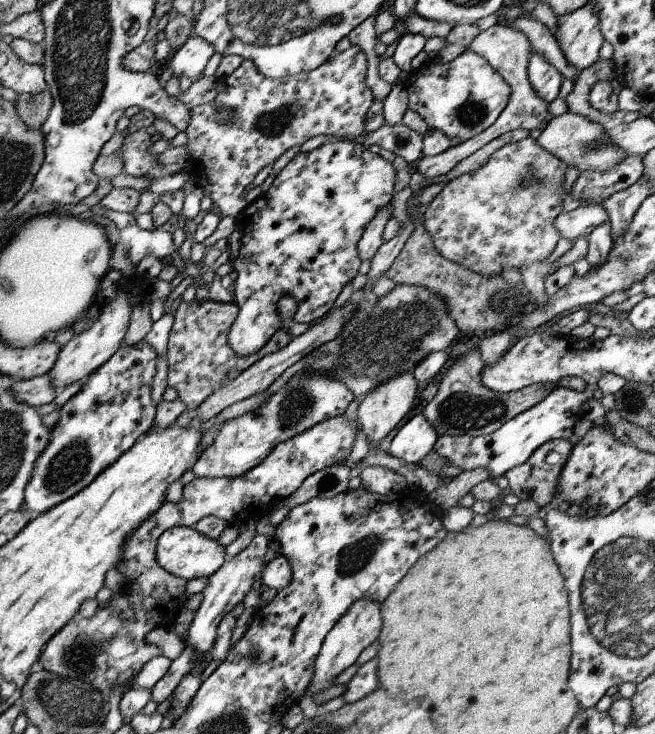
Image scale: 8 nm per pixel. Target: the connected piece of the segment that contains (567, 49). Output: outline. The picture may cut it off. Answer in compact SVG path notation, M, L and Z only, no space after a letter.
M586 4L557 18L554 37L568 64L580 71L592 66L599 60L599 51L605 41L600 30L598 10L592 4Z

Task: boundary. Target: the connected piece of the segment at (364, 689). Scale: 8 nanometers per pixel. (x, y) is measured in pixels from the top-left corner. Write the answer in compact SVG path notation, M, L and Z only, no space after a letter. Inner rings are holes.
M374 658L364 665L360 665L358 672L352 676L352 679L346 684L346 692L343 693L342 698L347 704L351 704L373 694L377 688L378 680L378 658Z

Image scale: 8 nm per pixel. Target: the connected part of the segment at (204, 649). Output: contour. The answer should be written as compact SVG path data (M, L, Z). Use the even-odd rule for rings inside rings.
M257 535L252 542L240 554L234 558L228 558L227 561L208 578L206 588L202 592L202 603L190 629L188 630L188 638L186 645L192 646L194 652L198 656L205 656L214 648L214 638L216 638L218 626L224 620L224 616L236 607L237 604L243 602L245 596L253 588L253 584L257 579L262 578L262 570L268 562L264 561L265 554L272 540L263 535Z

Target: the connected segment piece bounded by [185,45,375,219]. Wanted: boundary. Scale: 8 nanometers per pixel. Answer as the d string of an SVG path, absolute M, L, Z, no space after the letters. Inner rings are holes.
M357 45L350 46L344 52L334 52L330 60L311 72L285 79L267 78L262 72L258 72L252 60L241 60L232 74L216 80L216 97L212 103L192 108L190 124L185 131L188 137L186 170L192 181L202 187L205 194L210 194L216 211L222 217L236 219L249 206L246 199L241 198L246 186L252 184L257 174L264 167L274 164L286 150L296 145L302 146L317 135L326 135L329 141L358 143L358 138L370 134L364 130L364 122L375 100L372 91L366 86L367 71L367 58ZM220 106L232 110L234 118L228 122L218 122L216 108Z

